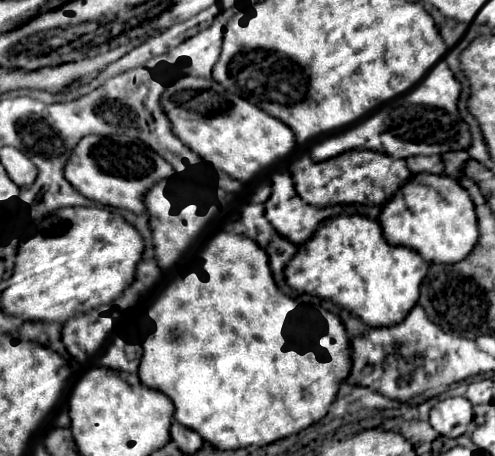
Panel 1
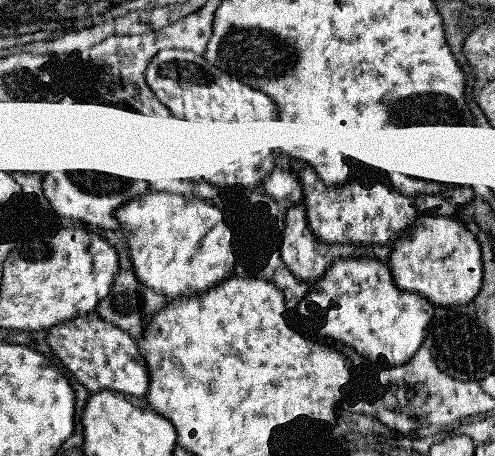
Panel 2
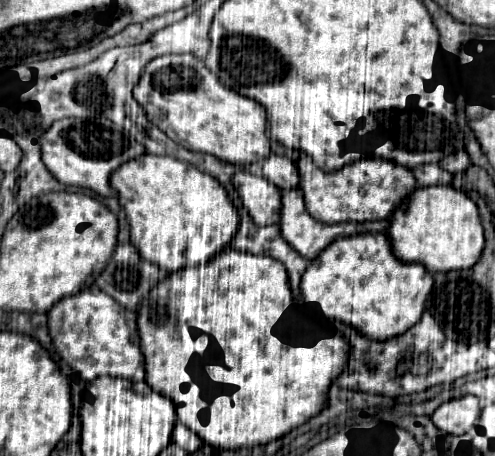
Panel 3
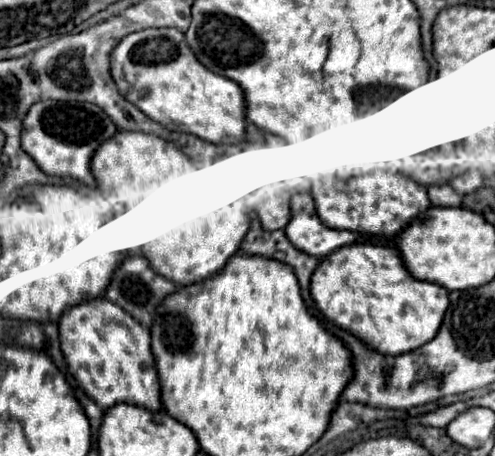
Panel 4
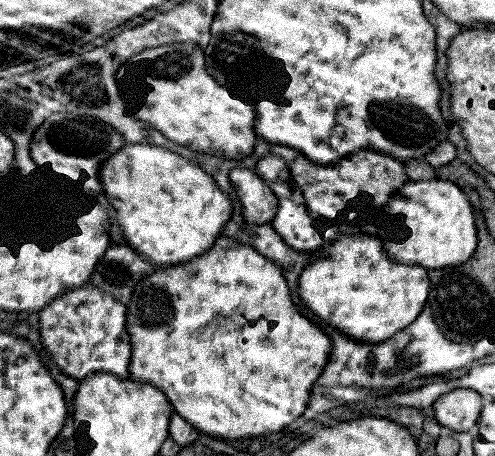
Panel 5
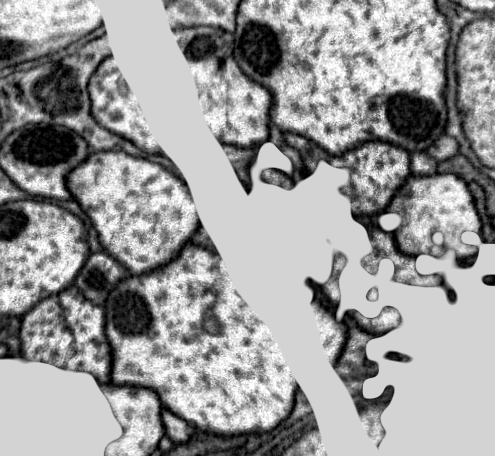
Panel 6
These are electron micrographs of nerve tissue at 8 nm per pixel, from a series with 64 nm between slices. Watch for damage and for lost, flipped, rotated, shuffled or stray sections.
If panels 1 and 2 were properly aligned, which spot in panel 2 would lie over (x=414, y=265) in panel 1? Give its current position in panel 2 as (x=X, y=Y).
(x=423, y=310)

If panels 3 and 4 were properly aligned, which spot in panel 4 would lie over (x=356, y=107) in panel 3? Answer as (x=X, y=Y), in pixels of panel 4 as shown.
(x=340, y=91)

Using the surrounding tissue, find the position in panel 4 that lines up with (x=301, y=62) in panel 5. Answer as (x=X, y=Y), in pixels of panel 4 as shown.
(x=286, y=49)

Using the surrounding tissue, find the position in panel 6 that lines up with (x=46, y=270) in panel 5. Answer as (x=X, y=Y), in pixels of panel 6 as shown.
(x=34, y=275)

